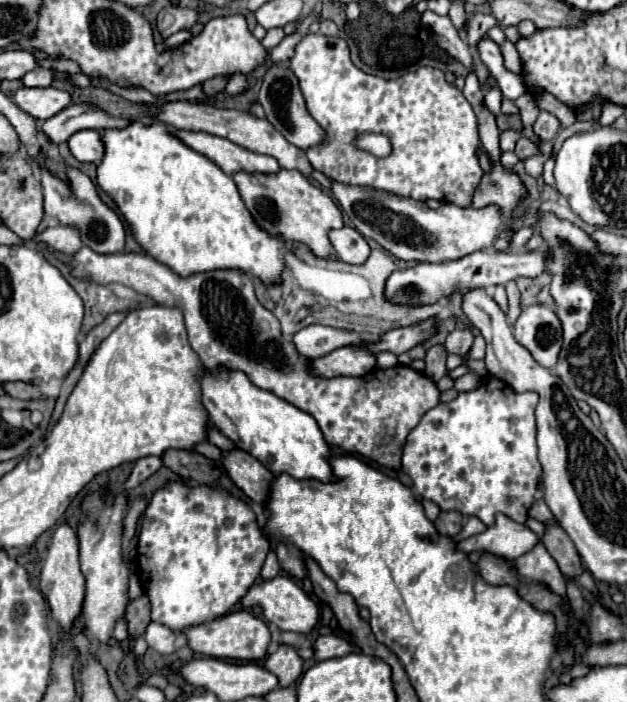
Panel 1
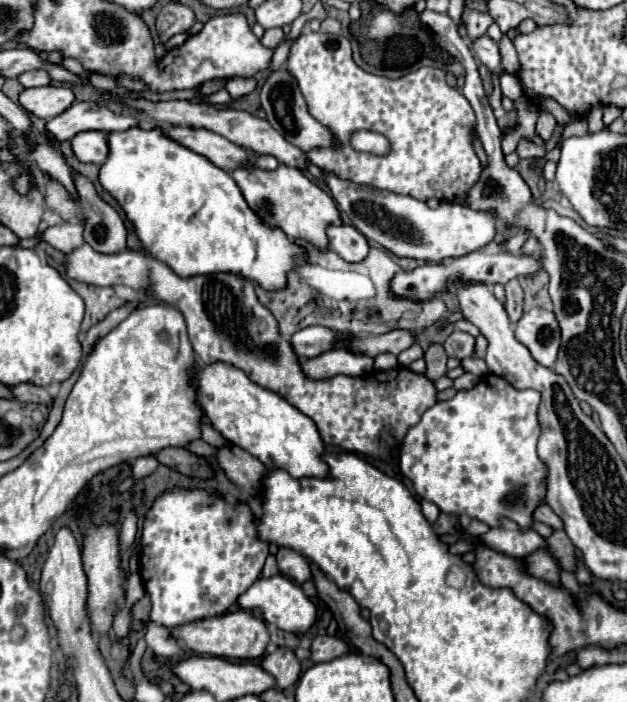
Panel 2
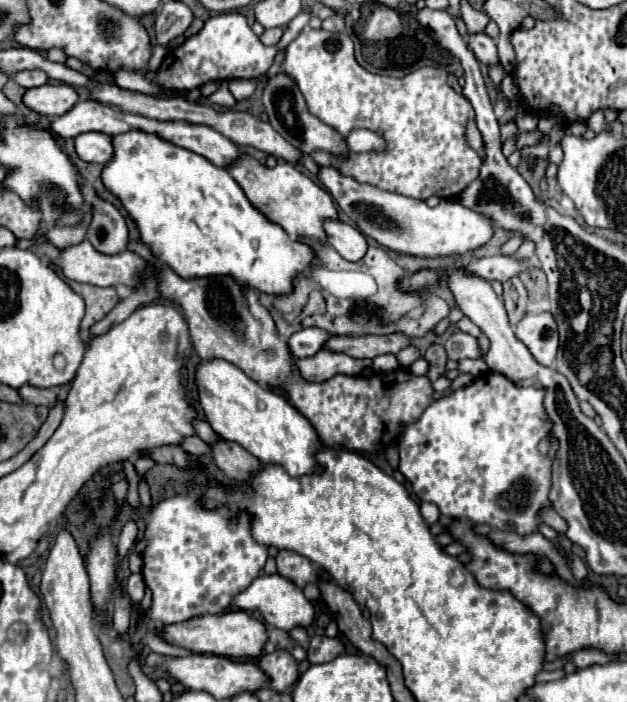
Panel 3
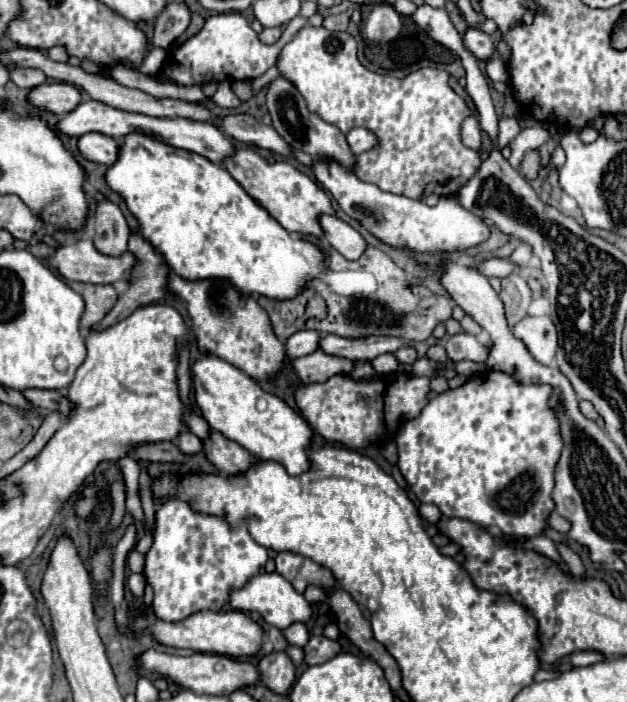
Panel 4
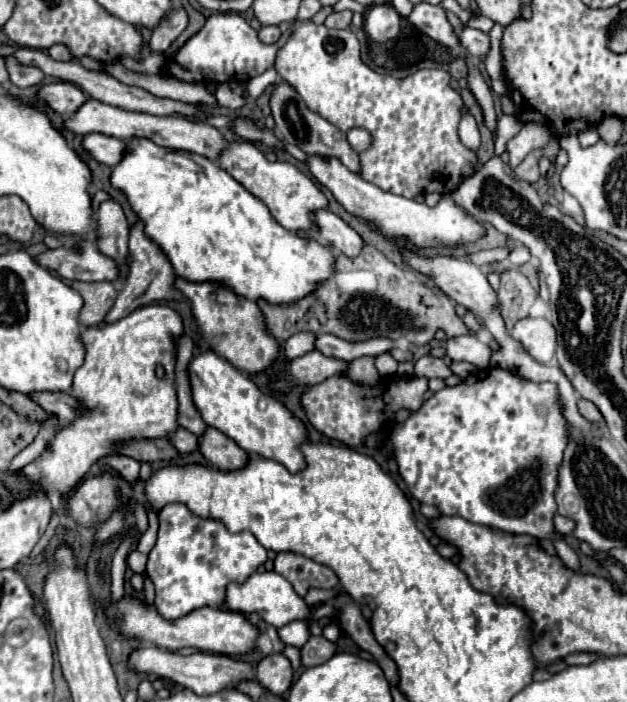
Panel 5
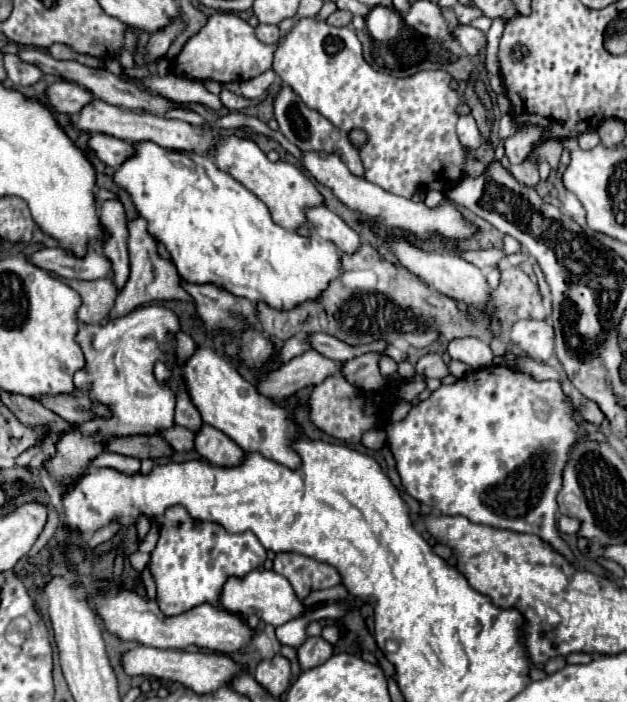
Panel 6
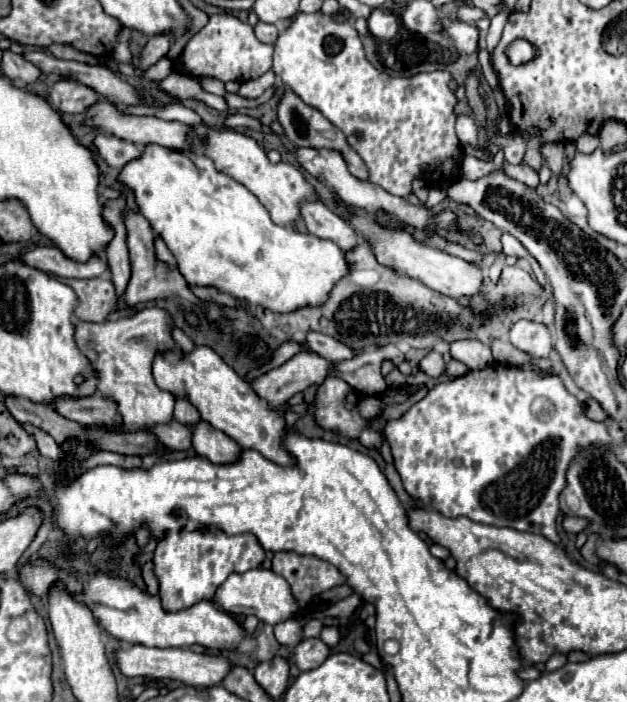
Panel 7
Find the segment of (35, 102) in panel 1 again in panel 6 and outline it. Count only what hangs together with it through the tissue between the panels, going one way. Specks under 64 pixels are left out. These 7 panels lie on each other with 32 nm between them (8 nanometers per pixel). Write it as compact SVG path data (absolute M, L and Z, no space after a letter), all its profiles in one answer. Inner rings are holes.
M58 80L46 88L46 98L50 108L54 108L60 114L78 114L84 104L92 102L92 94L84 90L82 86L66 80Z

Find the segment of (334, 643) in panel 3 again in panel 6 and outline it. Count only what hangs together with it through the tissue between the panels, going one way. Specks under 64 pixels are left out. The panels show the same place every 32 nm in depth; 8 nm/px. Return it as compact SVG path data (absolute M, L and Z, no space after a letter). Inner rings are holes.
M308 638L300 648L298 648L298 660L300 660L300 668L308 670L314 666L324 664L334 652L334 646L328 644L324 638Z

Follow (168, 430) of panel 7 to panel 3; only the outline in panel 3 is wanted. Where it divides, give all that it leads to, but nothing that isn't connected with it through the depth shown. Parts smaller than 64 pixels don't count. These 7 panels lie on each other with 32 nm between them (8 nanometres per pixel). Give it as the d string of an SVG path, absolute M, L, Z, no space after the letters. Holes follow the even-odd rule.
M190 436L188 440L184 440L184 444L182 444L182 448L188 452L188 454L192 454L192 456L202 456L202 454L210 454L210 446L206 444L206 442L202 442L198 436Z

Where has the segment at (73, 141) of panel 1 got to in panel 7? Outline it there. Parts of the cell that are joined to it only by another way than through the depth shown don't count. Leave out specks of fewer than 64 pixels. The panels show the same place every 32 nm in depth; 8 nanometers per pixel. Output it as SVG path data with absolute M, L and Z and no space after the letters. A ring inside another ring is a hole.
M98 132L92 144L98 150L100 158L112 168L122 168L124 164L128 164L128 160L140 156L140 148L136 144L120 140L116 136L106 136L104 132Z

